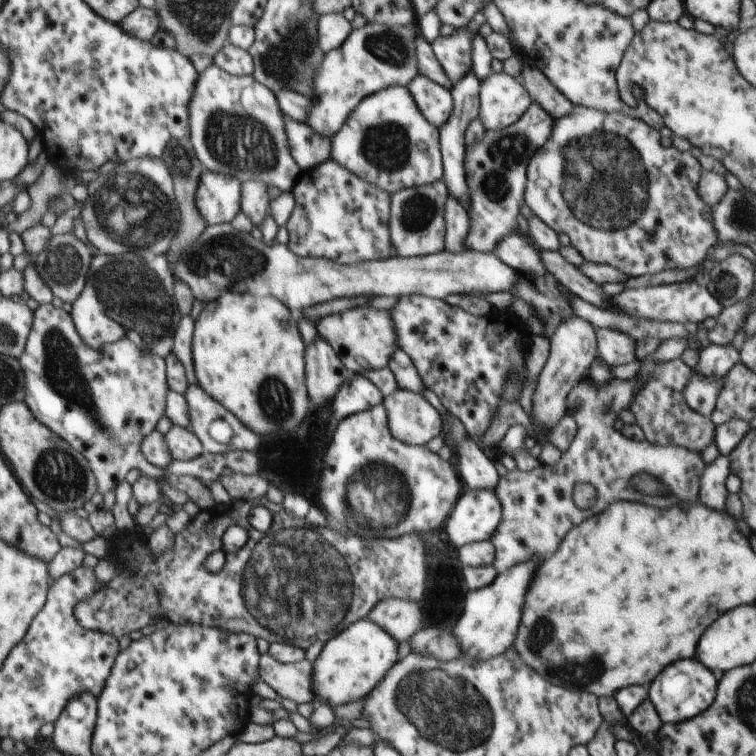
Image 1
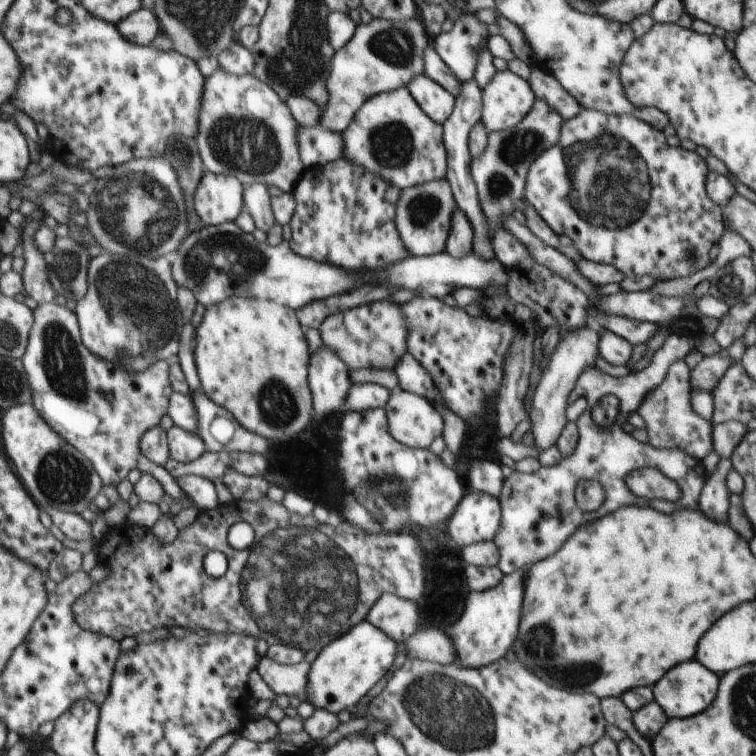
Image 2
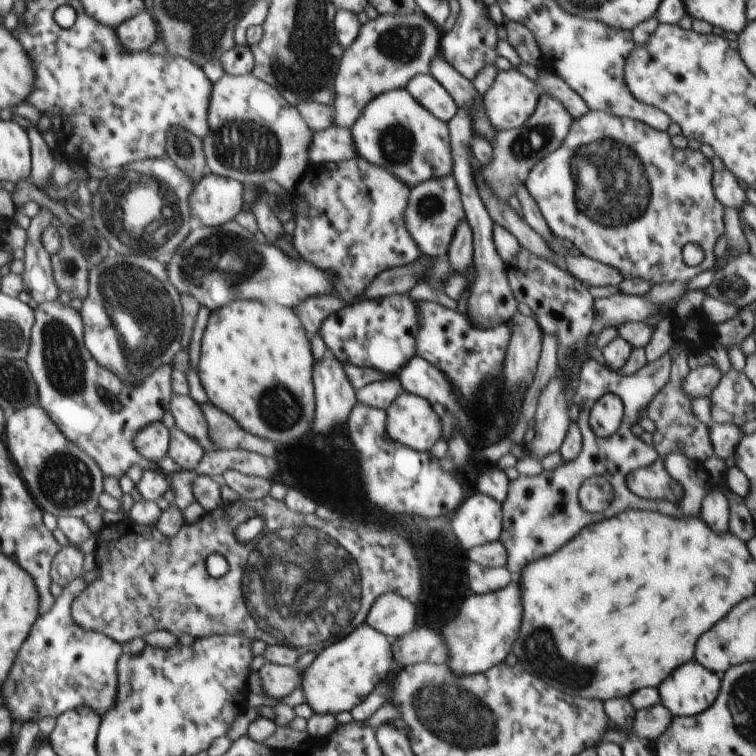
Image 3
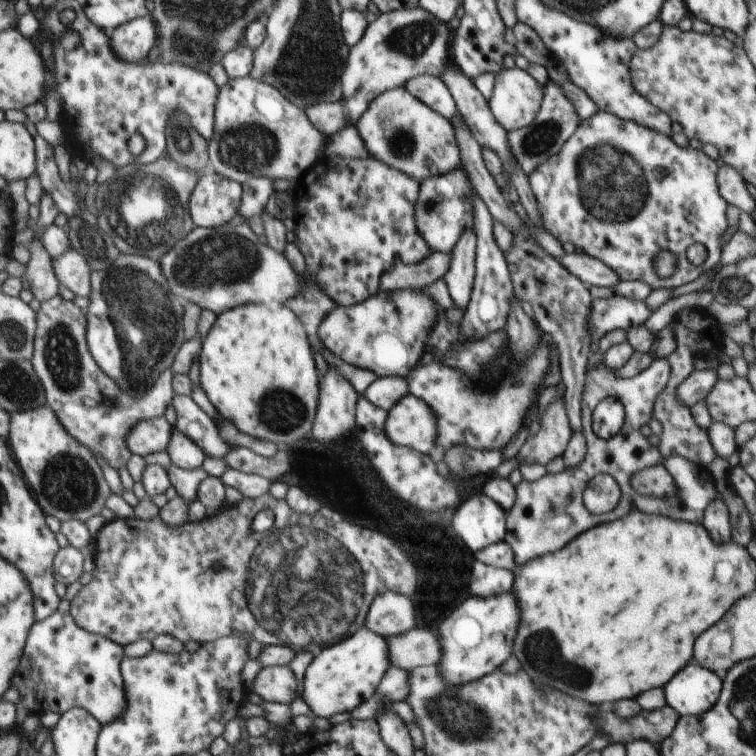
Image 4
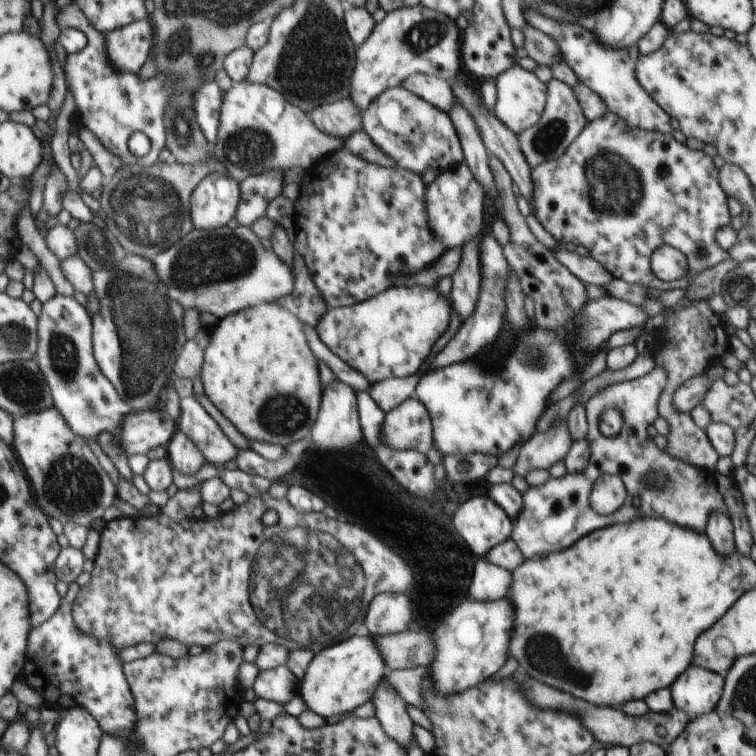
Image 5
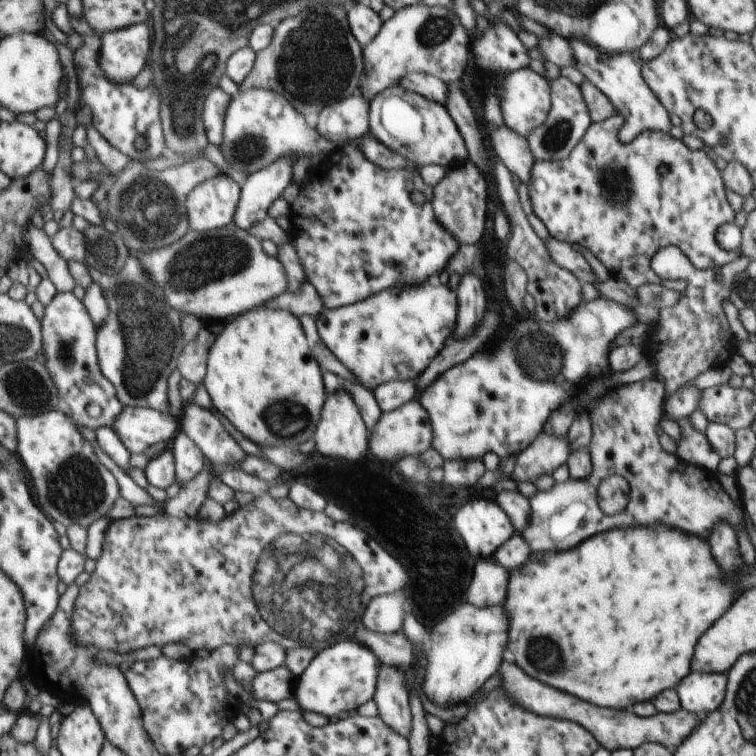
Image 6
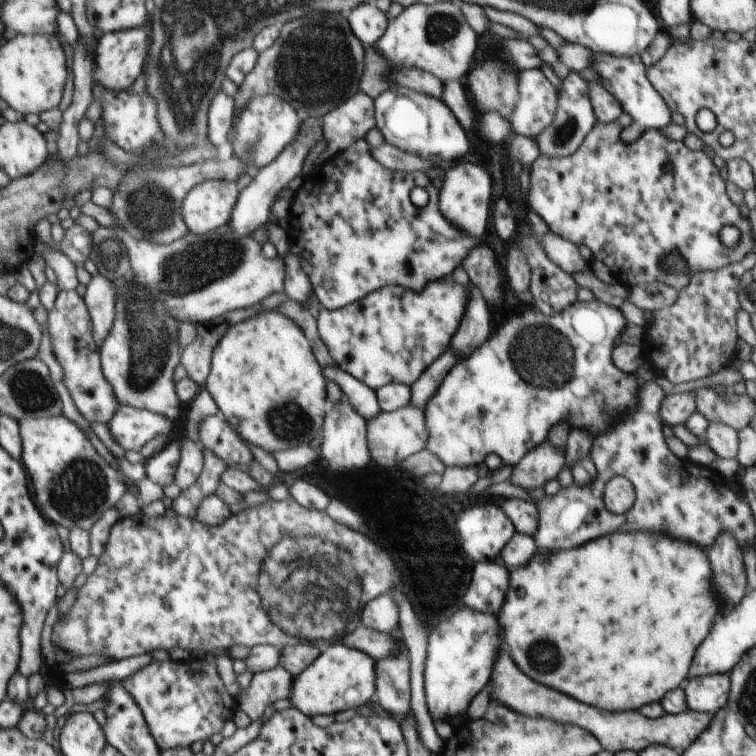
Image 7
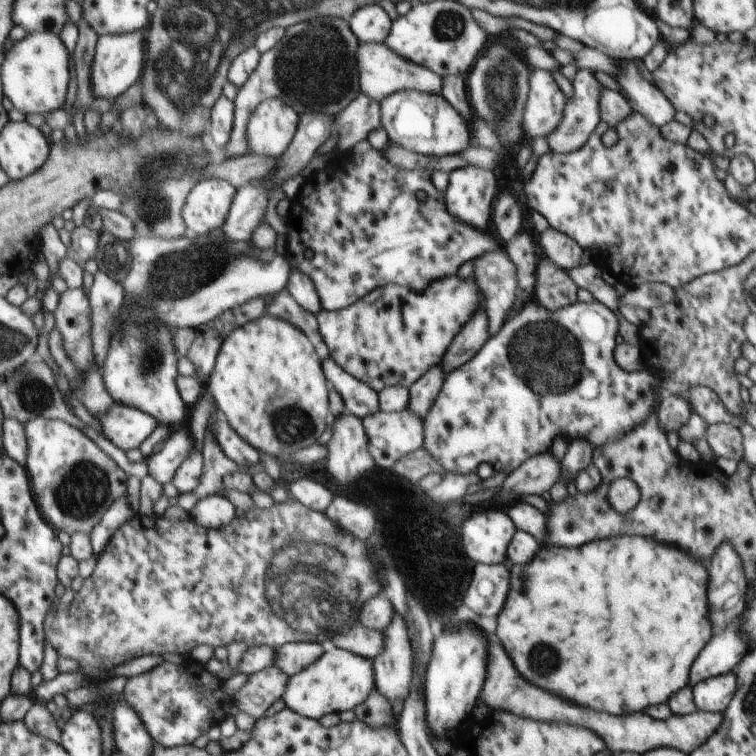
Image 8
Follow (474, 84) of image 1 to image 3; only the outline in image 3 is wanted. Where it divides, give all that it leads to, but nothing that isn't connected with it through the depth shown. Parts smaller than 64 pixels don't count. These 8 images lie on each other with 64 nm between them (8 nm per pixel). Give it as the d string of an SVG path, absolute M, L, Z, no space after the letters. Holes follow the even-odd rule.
M458 109L456 114L447 122L449 135L451 138L453 171L457 182L461 201L465 210L465 218L471 226L473 232L473 266L475 267L475 277L469 288L467 301L467 319L475 326L484 329L498 325L506 325L517 311L517 300L507 277L508 264L498 254L493 241L494 222L486 210L484 202L479 195L473 166L471 165L471 141L473 140L473 115L464 109Z

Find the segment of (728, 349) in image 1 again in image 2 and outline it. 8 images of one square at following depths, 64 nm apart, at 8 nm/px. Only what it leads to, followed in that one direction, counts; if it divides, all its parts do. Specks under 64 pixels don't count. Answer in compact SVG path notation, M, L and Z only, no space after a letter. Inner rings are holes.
M725 350L718 355L705 356L704 360L691 370L691 390L712 392L730 365L732 364Z

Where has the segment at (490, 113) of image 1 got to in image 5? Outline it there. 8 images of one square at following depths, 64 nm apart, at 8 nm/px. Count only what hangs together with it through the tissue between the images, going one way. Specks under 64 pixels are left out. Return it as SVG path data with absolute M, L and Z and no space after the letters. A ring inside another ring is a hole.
M516 65L499 74L494 81L497 88L497 101L493 112L500 122L518 135L520 131L526 130L540 120L547 101L547 83L543 83L534 71Z

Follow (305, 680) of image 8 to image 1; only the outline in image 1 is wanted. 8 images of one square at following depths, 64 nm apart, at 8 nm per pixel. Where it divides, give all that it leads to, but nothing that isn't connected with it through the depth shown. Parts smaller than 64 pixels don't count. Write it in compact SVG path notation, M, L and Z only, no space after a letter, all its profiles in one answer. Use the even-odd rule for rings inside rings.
M368 618L353 622L341 633L329 638L325 641L318 658L313 662L311 685L316 698L314 704L326 704L333 710L342 704L348 704L348 702L354 702L360 698L364 699L398 661L398 645L399 643L395 638L392 638Z

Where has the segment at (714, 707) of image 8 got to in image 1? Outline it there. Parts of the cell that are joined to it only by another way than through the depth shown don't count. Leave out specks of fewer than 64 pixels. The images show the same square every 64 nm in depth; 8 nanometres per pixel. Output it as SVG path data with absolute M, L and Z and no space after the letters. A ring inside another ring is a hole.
M698 659L680 660L668 666L658 678L649 684L649 699L664 723L684 722L703 713L717 693L719 675L704 666Z

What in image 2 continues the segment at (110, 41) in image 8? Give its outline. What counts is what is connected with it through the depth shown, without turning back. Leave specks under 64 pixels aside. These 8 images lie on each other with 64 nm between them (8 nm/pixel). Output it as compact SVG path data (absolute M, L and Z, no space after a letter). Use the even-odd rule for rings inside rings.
M141 8L129 14L116 24L124 38L140 46L150 46L152 40L161 33L159 20L149 9Z

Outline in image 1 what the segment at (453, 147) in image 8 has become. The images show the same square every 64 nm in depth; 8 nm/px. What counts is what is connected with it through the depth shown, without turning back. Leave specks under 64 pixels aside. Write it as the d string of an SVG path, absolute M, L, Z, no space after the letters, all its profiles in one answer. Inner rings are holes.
M388 87L368 95L331 140L334 162L386 192L443 179L439 128L426 120L408 87Z

